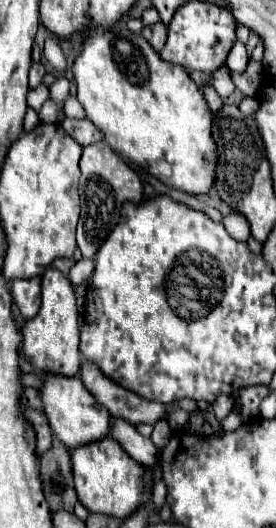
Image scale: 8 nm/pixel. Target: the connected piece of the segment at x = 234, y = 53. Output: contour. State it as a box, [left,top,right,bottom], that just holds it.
[227,42,247,72]

